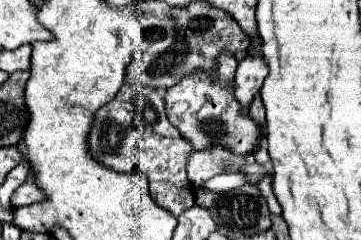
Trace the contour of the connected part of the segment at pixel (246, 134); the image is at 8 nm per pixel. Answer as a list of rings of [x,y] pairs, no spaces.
[[[221,51],[213,71],[193,71],[177,85],[167,89],[167,117],[195,151],[201,151],[207,147],[207,143],[211,143],[211,139],[215,139],[215,143],[231,143],[231,151],[239,151],[239,155],[251,155],[265,139],[265,127],[259,127],[249,117],[249,111],[239,111],[239,105],[235,103],[235,67],[235,55]]]

